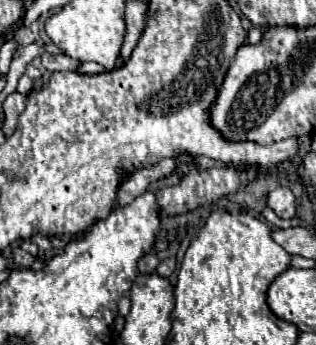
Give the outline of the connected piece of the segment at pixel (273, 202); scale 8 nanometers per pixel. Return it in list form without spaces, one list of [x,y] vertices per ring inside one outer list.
[[[278,186],[266,196],[266,206],[270,206],[280,218],[292,218],[294,216],[294,206],[296,198],[288,186]]]

